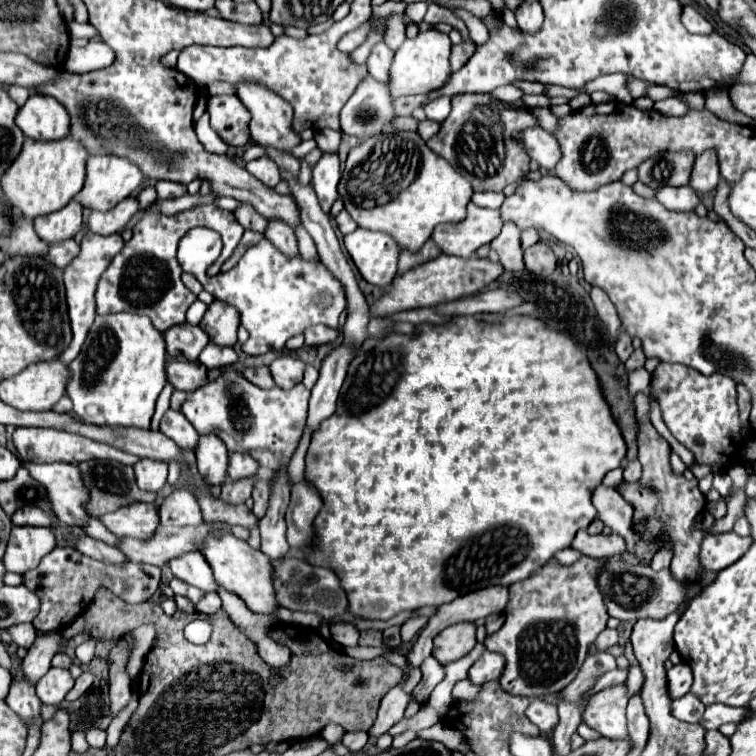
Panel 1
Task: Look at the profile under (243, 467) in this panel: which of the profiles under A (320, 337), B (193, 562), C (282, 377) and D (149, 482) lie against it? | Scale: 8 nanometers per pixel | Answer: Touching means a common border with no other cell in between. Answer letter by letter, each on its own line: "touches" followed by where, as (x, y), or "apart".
A: apart
B: apart
C: apart
D: apart

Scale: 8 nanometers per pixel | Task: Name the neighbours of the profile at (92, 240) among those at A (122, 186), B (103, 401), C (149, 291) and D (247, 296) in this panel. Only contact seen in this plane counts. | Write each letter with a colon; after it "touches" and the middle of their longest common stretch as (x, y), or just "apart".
A: apart
B: touches (84, 341)
C: touches (101, 275)
D: apart

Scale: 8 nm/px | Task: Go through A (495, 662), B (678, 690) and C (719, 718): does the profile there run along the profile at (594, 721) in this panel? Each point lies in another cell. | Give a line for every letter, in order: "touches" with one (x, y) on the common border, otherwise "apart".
A: apart
B: apart
C: apart

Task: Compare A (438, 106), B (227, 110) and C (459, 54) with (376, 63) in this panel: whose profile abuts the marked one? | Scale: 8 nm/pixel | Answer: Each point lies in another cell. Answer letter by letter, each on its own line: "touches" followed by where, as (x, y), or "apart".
A: apart
B: apart
C: apart

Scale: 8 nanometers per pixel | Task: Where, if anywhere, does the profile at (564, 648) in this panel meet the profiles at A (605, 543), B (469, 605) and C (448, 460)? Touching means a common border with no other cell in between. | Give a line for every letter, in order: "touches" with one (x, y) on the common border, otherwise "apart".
A: touches (590, 557)
B: touches (508, 599)
C: touches (532, 573)

